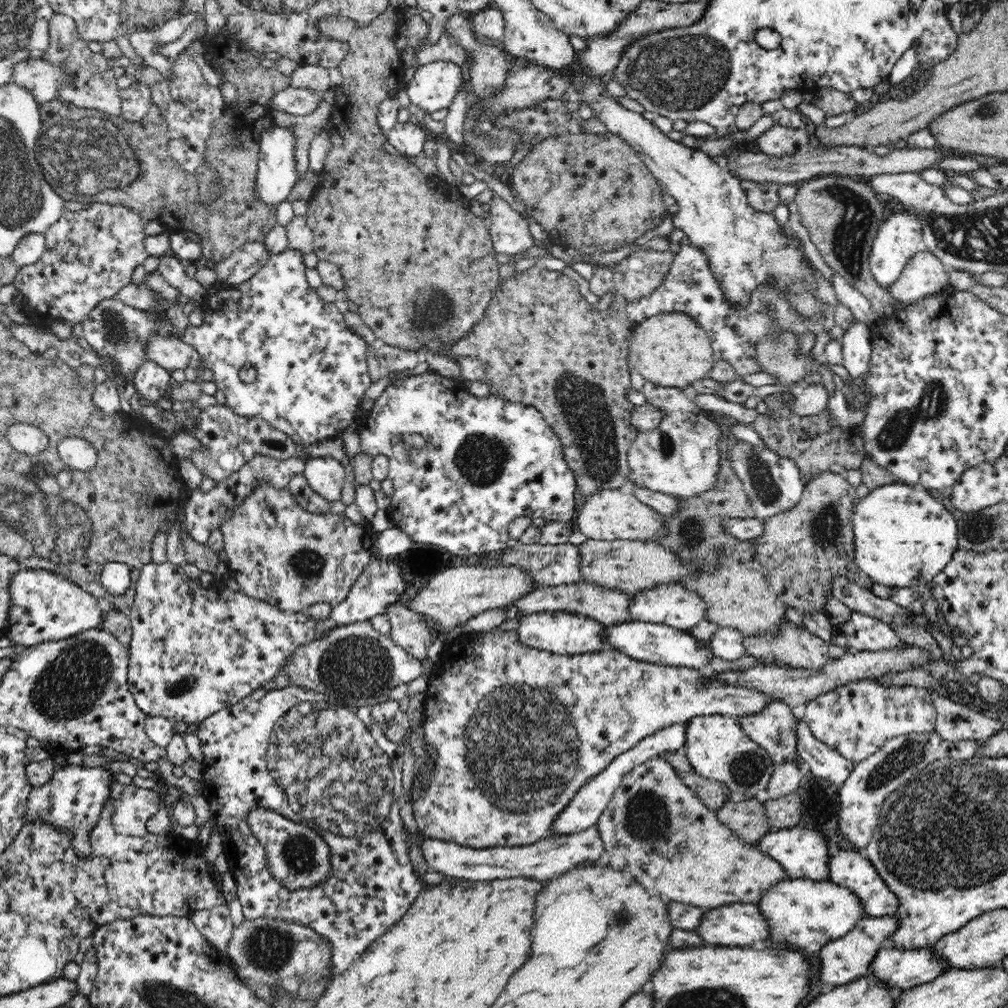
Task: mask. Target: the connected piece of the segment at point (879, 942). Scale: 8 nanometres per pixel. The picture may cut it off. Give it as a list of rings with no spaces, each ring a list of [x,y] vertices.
[[[884,915],[881,917],[864,916],[856,922],[854,928],[842,936],[827,942],[820,949],[818,960],[820,968],[818,970],[818,980],[823,984],[838,985],[848,984],[864,975],[868,975],[868,966],[872,964],[876,952],[888,943],[888,938],[896,932],[900,919],[896,916]]]

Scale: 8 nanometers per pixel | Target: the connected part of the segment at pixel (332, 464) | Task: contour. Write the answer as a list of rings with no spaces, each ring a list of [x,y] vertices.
[[[311,457],[305,461],[303,475],[314,493],[318,493],[328,502],[341,500],[346,475],[344,465],[334,458]]]

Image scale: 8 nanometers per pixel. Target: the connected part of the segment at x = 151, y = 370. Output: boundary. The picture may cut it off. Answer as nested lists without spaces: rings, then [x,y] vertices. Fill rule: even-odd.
[[[146,361],[135,372],[134,388],[140,400],[150,400],[149,404],[167,401],[170,387],[173,386],[171,374],[154,361]]]

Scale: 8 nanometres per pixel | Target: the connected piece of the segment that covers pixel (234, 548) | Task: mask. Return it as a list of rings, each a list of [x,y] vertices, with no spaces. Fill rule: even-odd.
[[[254,480],[246,498],[238,506],[226,508],[218,529],[228,556],[226,563],[240,585],[240,591],[282,611],[305,612],[310,606],[322,602],[336,607],[370,565],[376,552],[376,546],[371,543],[374,531],[368,524],[356,524],[345,515],[332,512],[325,515],[310,513],[296,502],[287,486],[278,488],[267,480]]]

